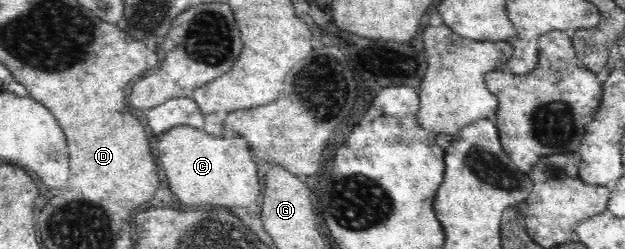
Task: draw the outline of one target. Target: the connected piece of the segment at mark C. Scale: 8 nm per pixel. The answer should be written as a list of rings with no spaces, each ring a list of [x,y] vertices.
[[[184,124],[159,135],[157,146],[170,188],[182,204],[250,206],[260,196],[258,168],[243,136],[208,134],[203,128]]]

